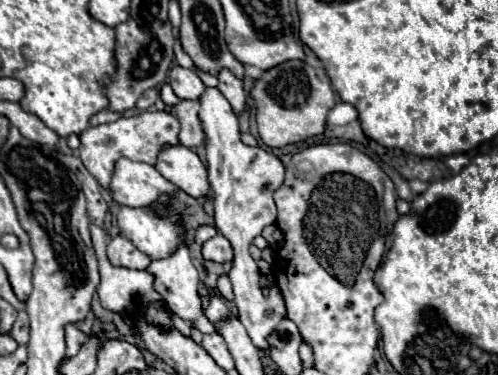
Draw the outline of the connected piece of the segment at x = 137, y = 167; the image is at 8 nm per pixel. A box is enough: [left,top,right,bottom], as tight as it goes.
[110,158,178,208]

